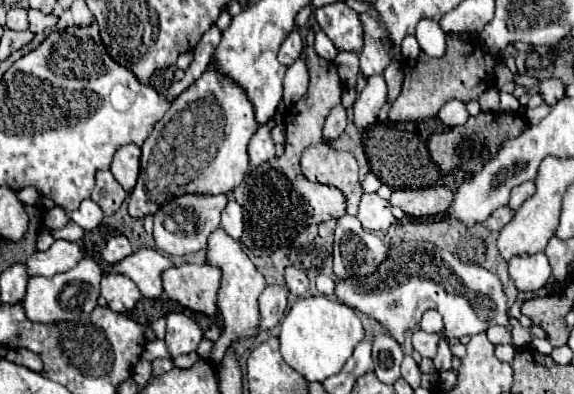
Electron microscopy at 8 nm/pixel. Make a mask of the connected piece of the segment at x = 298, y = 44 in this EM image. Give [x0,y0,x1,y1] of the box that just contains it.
[277,30,303,66]

